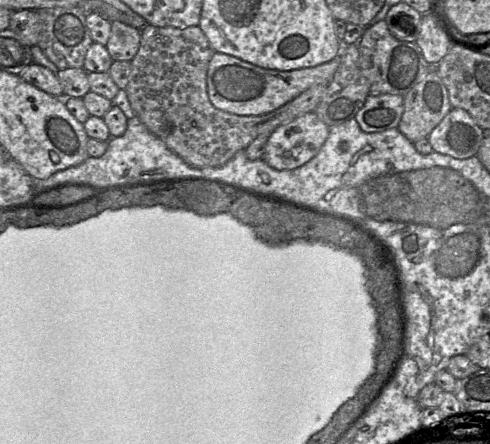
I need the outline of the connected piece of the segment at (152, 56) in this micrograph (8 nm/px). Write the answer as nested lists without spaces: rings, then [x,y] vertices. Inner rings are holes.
[[[146,24],[141,29],[138,52],[131,60],[131,73],[125,88],[136,117],[166,146],[187,164],[197,167],[219,167],[239,150],[246,149],[259,135],[271,134],[278,126],[315,110],[328,85],[313,85],[280,108],[258,116],[242,116],[217,109],[207,93],[207,71],[215,50],[199,26],[186,28],[159,27]]]

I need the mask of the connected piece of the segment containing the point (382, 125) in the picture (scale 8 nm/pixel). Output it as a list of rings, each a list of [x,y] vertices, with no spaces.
[[[370,94],[355,115],[359,127],[366,133],[397,128],[404,112],[404,96],[398,94]]]

